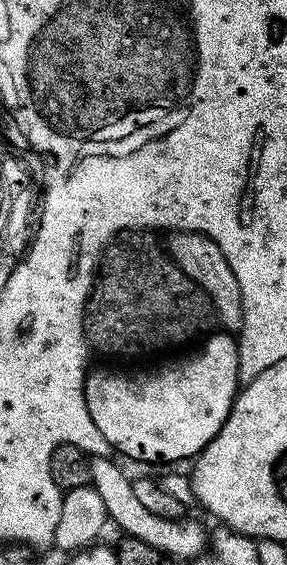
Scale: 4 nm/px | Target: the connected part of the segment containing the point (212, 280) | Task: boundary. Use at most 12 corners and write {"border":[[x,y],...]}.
{"border":[[169,232],[168,256],[212,301],[219,326],[244,323],[241,287],[214,239]]}

